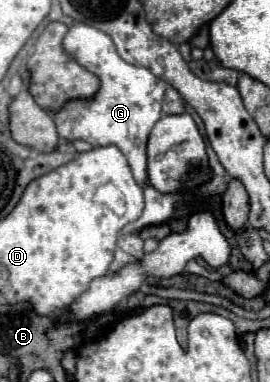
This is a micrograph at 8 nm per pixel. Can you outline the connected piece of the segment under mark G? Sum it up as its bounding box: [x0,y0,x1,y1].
[55,24,167,186]

